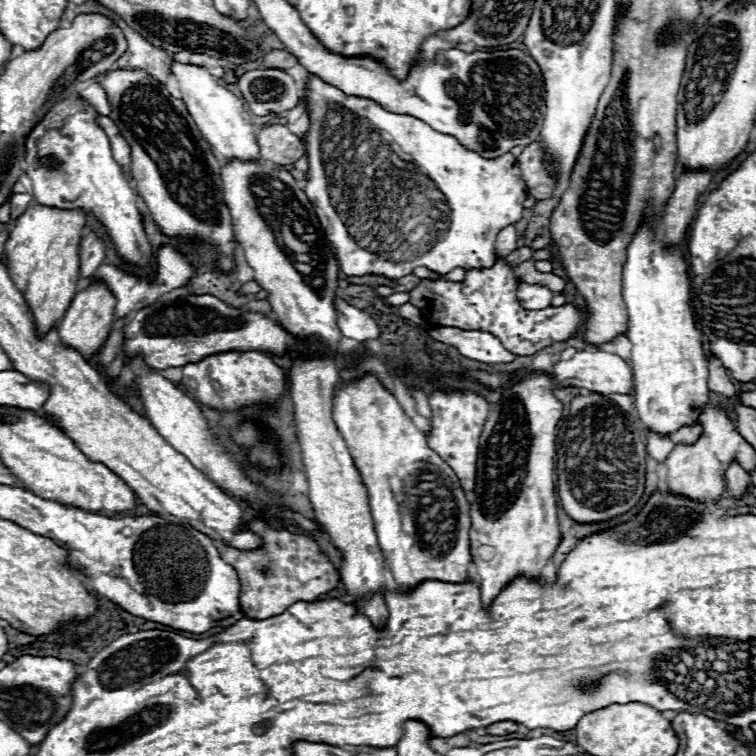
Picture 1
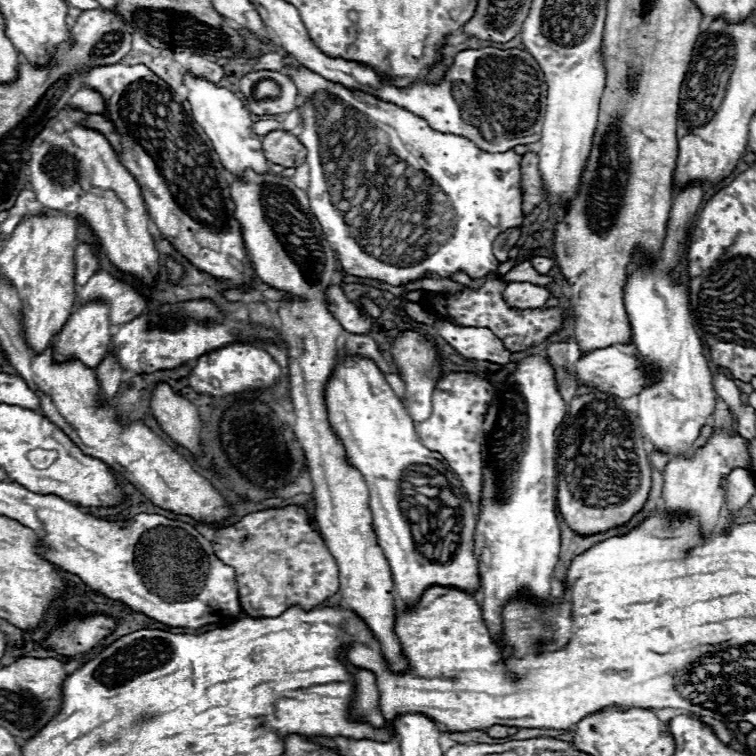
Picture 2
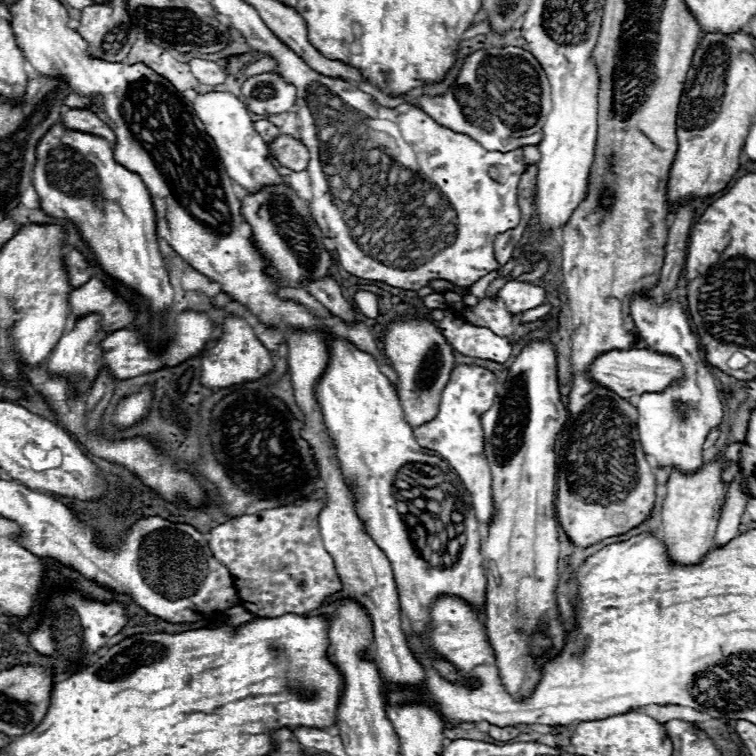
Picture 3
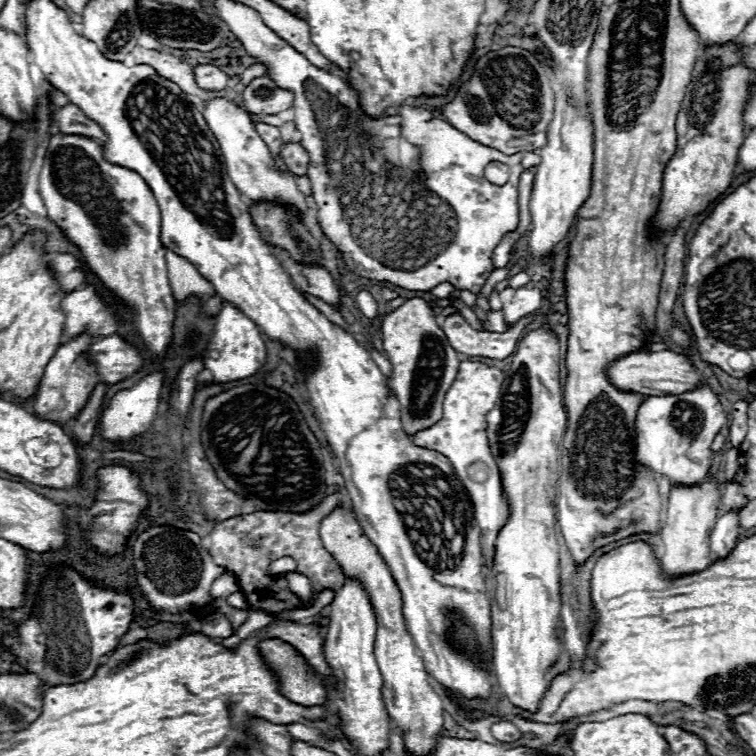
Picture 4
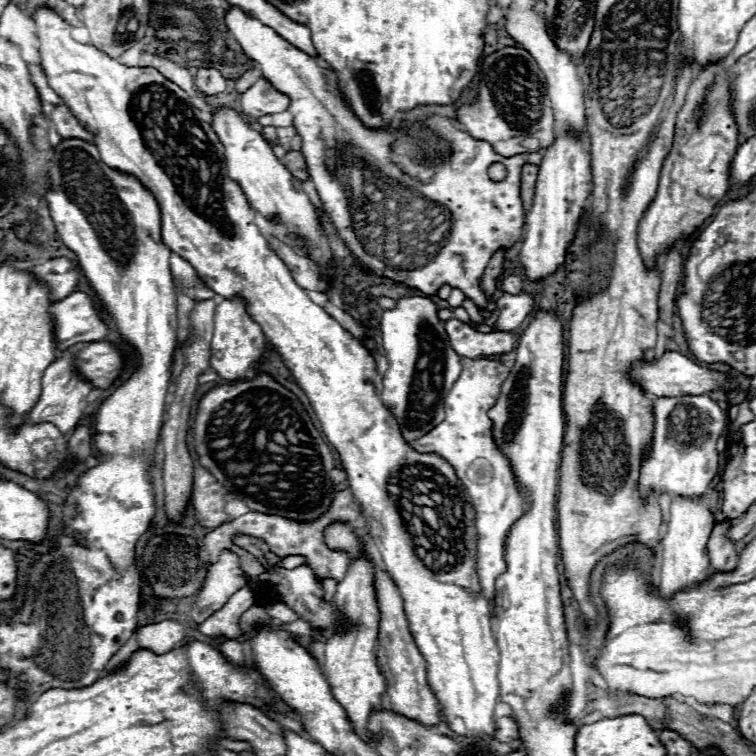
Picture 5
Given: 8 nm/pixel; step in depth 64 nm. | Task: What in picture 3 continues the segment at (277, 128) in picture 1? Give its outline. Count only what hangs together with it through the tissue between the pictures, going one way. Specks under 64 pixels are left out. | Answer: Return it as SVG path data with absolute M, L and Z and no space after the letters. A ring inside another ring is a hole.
M278 134L272 142L270 142L270 156L276 158L282 166L300 172L308 166L308 150L306 146L302 146L300 140L288 136L288 134Z

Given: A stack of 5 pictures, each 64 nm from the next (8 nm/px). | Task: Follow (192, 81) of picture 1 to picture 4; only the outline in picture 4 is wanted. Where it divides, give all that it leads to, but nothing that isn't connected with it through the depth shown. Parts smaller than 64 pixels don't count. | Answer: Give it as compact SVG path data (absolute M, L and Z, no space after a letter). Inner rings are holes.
M210 98L204 102L202 116L204 116L206 124L210 126L210 132L214 134L214 138L220 144L228 176L238 186L238 190L242 190L250 200L268 198L268 200L278 200L282 204L292 202L300 210L306 210L304 194L296 188L296 182L288 172L278 170L268 146L256 132L254 122L250 120L250 114L242 106L234 104L228 98Z

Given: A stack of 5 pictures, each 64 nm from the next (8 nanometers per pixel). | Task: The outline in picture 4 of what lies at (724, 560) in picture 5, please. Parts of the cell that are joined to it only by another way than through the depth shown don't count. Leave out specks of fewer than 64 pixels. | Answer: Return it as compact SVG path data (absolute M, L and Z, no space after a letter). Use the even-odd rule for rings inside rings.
M734 510L718 518L718 522L710 534L710 550L712 550L714 558L726 556L734 548L736 538L740 536L738 520L740 520L740 514Z

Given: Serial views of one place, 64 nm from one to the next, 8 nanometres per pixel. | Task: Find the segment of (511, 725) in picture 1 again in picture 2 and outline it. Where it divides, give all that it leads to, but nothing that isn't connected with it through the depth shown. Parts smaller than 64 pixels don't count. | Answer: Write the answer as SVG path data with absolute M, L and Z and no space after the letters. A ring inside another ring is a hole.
M494 724L490 728L486 728L486 734L492 736L492 738L506 738L510 734L516 734L518 728L516 726L500 726L500 724Z

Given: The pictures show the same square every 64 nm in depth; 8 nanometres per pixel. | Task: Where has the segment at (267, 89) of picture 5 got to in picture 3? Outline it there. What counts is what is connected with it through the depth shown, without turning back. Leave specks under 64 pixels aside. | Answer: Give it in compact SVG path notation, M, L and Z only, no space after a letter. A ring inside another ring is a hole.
M272 72L256 74L256 76L250 76L248 80L244 80L242 94L244 94L244 102L246 102L248 110L254 114L280 114L280 112L292 110L296 104L294 86L290 86L288 82L282 82L282 76L272 74ZM262 86L270 86L274 90L274 96L254 98L254 90L262 88Z

